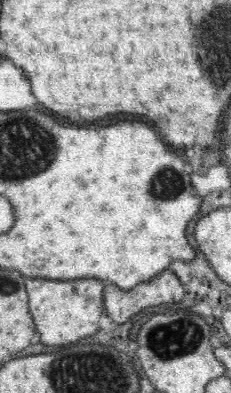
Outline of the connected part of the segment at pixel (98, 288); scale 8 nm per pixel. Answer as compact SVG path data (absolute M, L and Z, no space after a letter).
M26 279L28 308L36 324L37 338L46 346L80 342L99 330L98 320L104 314L104 286L100 279Z

